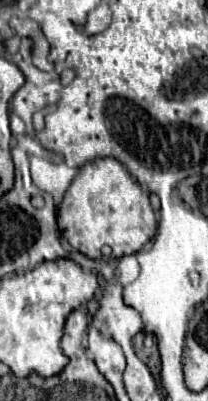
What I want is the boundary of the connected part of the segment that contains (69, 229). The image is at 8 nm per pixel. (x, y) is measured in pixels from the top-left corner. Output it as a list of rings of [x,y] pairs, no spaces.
[[[95,158],[79,168],[75,182],[59,204],[59,232],[67,242],[89,258],[103,258],[101,248],[111,248],[111,260],[125,254],[135,254],[157,232],[155,212],[149,204],[149,194],[133,182],[123,164],[115,158]]]

